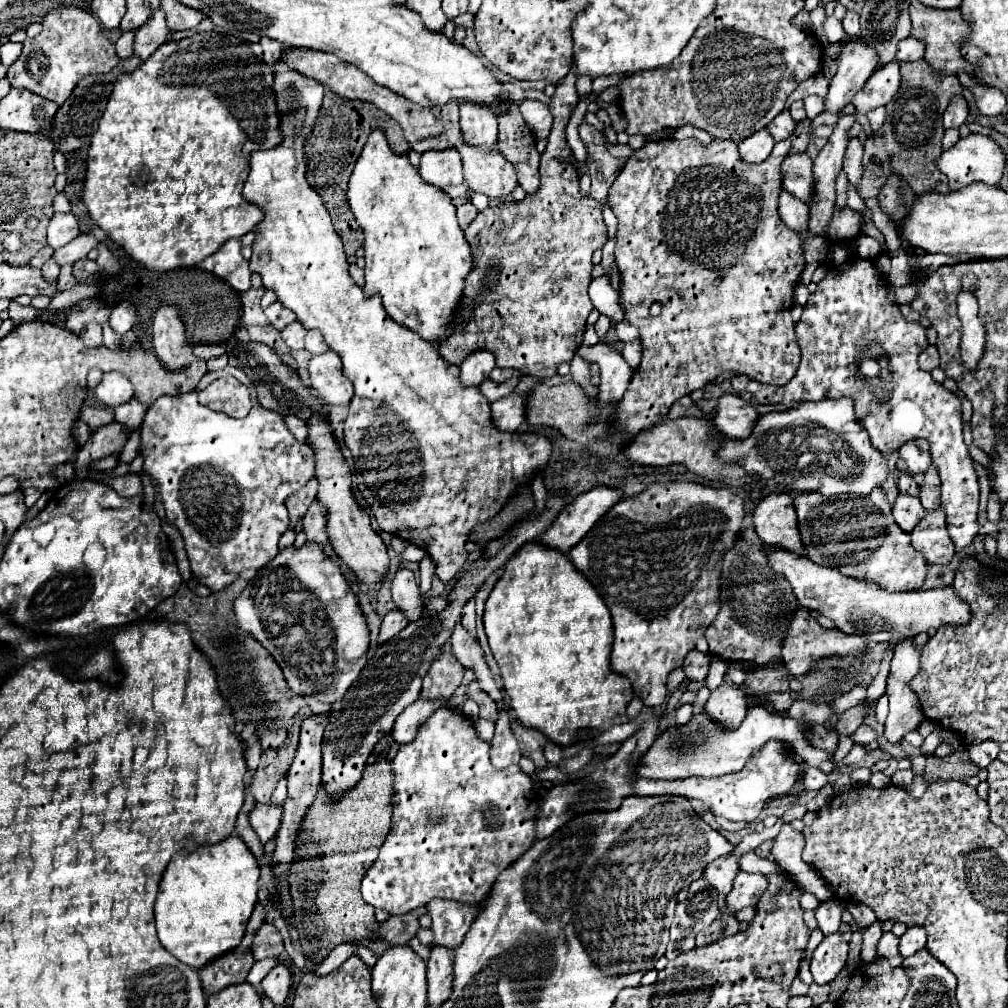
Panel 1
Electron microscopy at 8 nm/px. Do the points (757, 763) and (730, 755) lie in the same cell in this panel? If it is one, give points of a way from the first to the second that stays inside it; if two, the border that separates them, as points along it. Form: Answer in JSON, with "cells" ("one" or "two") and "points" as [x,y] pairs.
{"cells":"two","points":[[712,776],[721,776],[730,772],[740,771],[754,750],[759,750],[767,741],[772,740]]}

